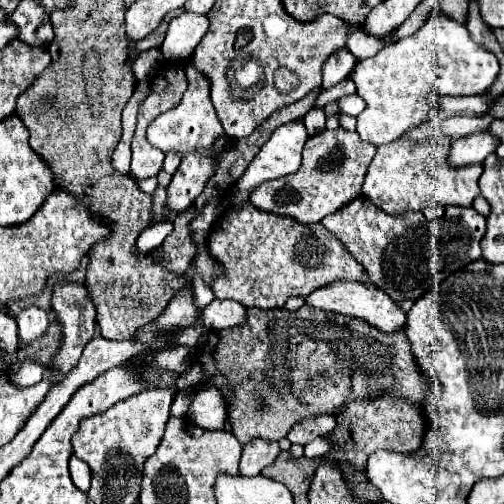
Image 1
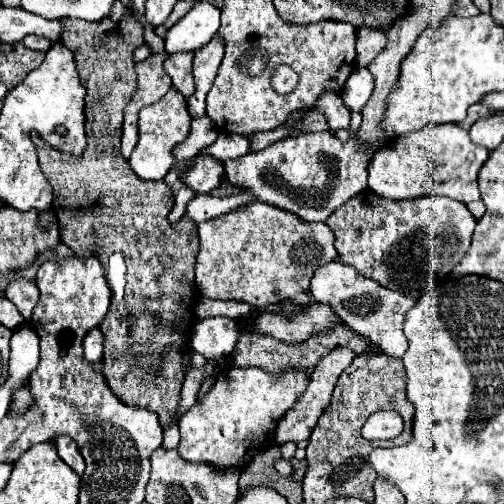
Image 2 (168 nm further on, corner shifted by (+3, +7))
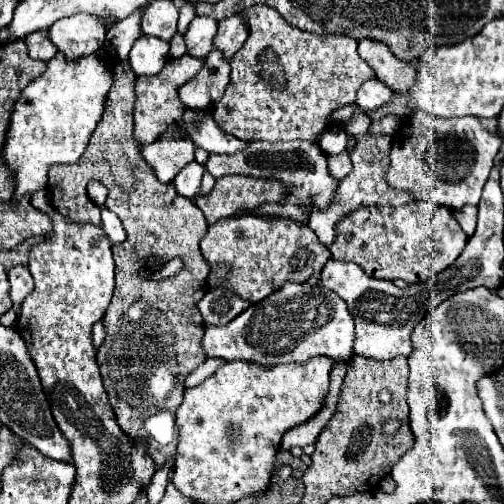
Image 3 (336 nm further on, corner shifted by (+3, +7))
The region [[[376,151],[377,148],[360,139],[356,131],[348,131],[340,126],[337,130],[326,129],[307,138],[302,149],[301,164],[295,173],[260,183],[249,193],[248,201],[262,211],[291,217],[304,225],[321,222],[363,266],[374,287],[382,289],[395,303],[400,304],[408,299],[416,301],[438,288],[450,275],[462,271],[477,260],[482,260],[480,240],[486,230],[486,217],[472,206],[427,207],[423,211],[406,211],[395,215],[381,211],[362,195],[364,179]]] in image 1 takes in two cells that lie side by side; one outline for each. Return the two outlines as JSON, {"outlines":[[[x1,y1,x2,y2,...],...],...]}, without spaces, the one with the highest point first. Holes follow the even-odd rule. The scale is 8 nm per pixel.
{"outlines":[[[340,126,337,130,326,129,307,138,301,164,295,173,260,183,249,193,248,201,262,211,291,217,304,225,320,223,362,194,364,179,376,151,377,148,360,139,356,131]],[[361,194,320,222,363,266,373,286,398,304,408,299,416,301,450,275,482,260,480,240,486,230,486,217,472,206,427,207,423,211,390,215]]]}

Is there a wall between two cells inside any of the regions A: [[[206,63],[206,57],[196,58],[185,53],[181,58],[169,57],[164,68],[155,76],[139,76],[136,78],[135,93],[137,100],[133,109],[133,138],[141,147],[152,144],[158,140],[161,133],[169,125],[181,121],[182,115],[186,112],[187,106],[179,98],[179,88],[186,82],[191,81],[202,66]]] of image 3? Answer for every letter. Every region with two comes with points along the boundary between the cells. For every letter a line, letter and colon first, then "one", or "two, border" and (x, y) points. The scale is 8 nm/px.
A: one

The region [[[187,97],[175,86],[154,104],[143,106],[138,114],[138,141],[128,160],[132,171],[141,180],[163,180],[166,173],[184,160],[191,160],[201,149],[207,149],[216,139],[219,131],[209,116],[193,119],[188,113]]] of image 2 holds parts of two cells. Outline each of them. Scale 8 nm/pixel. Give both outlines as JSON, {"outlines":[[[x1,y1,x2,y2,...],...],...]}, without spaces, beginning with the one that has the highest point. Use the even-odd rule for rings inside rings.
{"outlines":[[[172,85,161,100,143,106,139,110,138,141,128,162,132,171,141,177,141,180,163,180,166,173,177,164,172,154,172,148,186,138,193,120,188,113,186,99,187,97,184,97,182,92]],[[209,116,193,119,186,138,172,148,174,159,179,162,191,160,201,149,207,149,216,139,219,131]]]}

